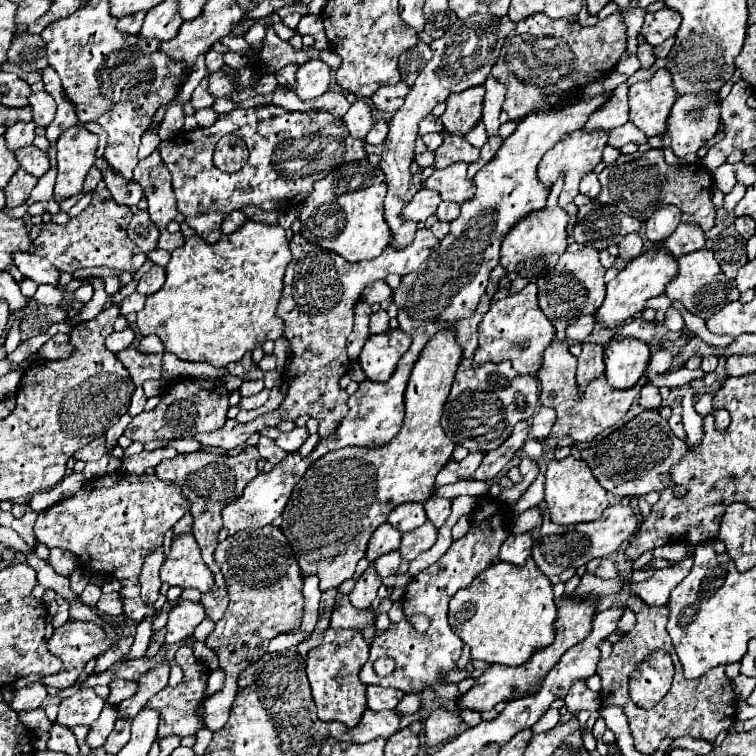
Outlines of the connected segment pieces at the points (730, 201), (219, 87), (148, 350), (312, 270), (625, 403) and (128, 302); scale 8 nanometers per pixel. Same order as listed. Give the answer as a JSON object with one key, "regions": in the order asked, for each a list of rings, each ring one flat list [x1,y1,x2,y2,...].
{"regions":[[[735,184,735,188,725,196,725,204,723,204,723,208,727,210,727,212,731,212,735,206,737,206,737,202,743,198,743,194,745,194,745,186,741,186,741,184]],[[221,70,207,76,207,90,211,96,227,96,231,94,231,80]],[[145,336,145,338,141,338,137,350,139,350,139,352,145,352,145,354,161,354,165,348,163,348,163,344,159,342,157,336]],[[425,228,415,234,415,240,405,248,393,248,391,244,373,260,363,260,349,264,335,252,321,250,321,246,309,244,301,234,295,234,289,242,293,260,287,264,285,270,285,288,283,296,277,306,277,314,285,322,285,338,289,340,293,362,289,370,283,374,287,382,287,394,279,408,273,412,261,414,251,422,237,422,227,420,225,426,213,434,201,434,197,442,205,446,219,446,219,448,235,448,243,444,253,432,259,432,263,426,277,426,283,420,295,420,303,414,319,420,319,436,325,438,333,434,339,422,347,416,347,392,341,390,339,380,349,370,349,358,345,350,347,334,353,328,353,308,361,298,361,290,375,280,385,280,389,274,401,276,415,272,421,262,425,262,439,246,439,240]],[[553,340,553,344,545,350,545,358,543,358,543,366,537,374,539,380,539,400,543,406,549,406,557,412,557,420,551,428,551,434,547,438,547,444,551,448,557,448,557,442,563,436,573,438,575,442,591,442,597,434,601,434,605,428,617,424,619,420,623,420,623,416,627,414,631,402,635,400,635,396,641,390,643,380,633,386,633,390,613,390,605,378,601,376,599,380,589,382,583,398,577,398,577,382,575,382,575,368,577,368,577,358,569,352,567,342,559,342]],[[131,294,129,298,125,298,123,302,121,302,121,316,127,316,127,314,131,314,131,312,139,312,141,308,143,308,143,302,145,302,145,296,143,294]]]}

